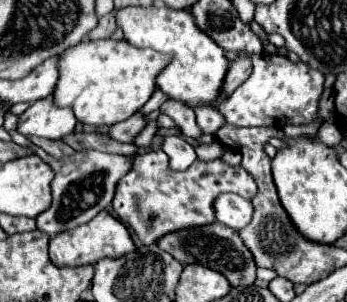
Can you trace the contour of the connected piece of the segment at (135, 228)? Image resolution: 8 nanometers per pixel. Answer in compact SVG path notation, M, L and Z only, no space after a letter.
M149 151L135 155L133 169L119 181L117 193L127 193L129 197L113 201L115 215L137 235L143 245L155 245L161 235L215 223L213 199L217 199L217 195L237 193L251 199L257 193L257 185L243 167L227 165L223 159L195 159L189 169L171 171L163 151Z

